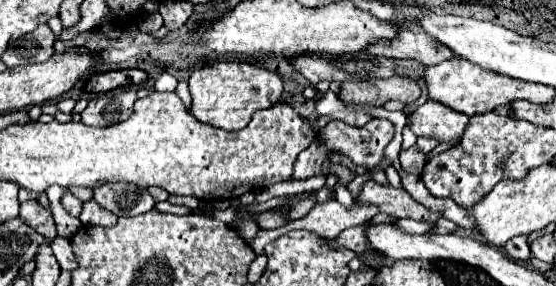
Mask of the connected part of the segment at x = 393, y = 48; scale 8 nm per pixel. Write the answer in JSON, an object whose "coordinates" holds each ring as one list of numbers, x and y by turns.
{"coordinates":[[418,25,404,27,396,39,388,43,376,43,366,49,372,55,382,55,382,57,392,57,392,59,416,59,422,61,426,67,438,65,442,61,454,59,456,55,446,49,446,45,438,45,434,37,426,35,426,31]]}

